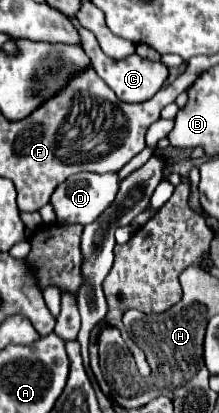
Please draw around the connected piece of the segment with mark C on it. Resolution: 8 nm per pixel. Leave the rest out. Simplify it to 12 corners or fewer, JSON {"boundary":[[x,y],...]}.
{"boundary":[[75,23],[97,75],[125,103],[163,87],[167,67],[137,53],[111,59],[95,35]]}

